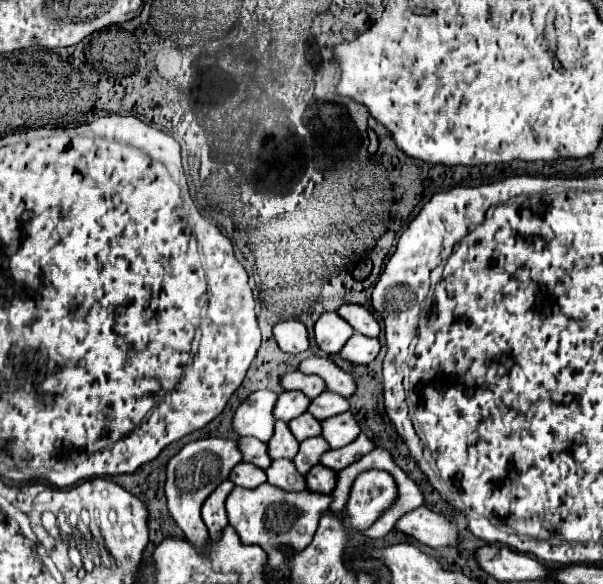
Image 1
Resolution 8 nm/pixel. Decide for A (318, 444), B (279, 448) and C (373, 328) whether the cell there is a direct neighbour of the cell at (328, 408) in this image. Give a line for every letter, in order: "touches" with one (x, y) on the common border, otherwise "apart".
A: apart
B: apart
C: apart

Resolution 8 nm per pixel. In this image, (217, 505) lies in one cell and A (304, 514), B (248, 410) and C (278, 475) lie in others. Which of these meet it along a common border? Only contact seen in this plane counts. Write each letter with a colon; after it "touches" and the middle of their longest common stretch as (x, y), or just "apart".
A: touches (224, 505)
B: apart
C: apart

